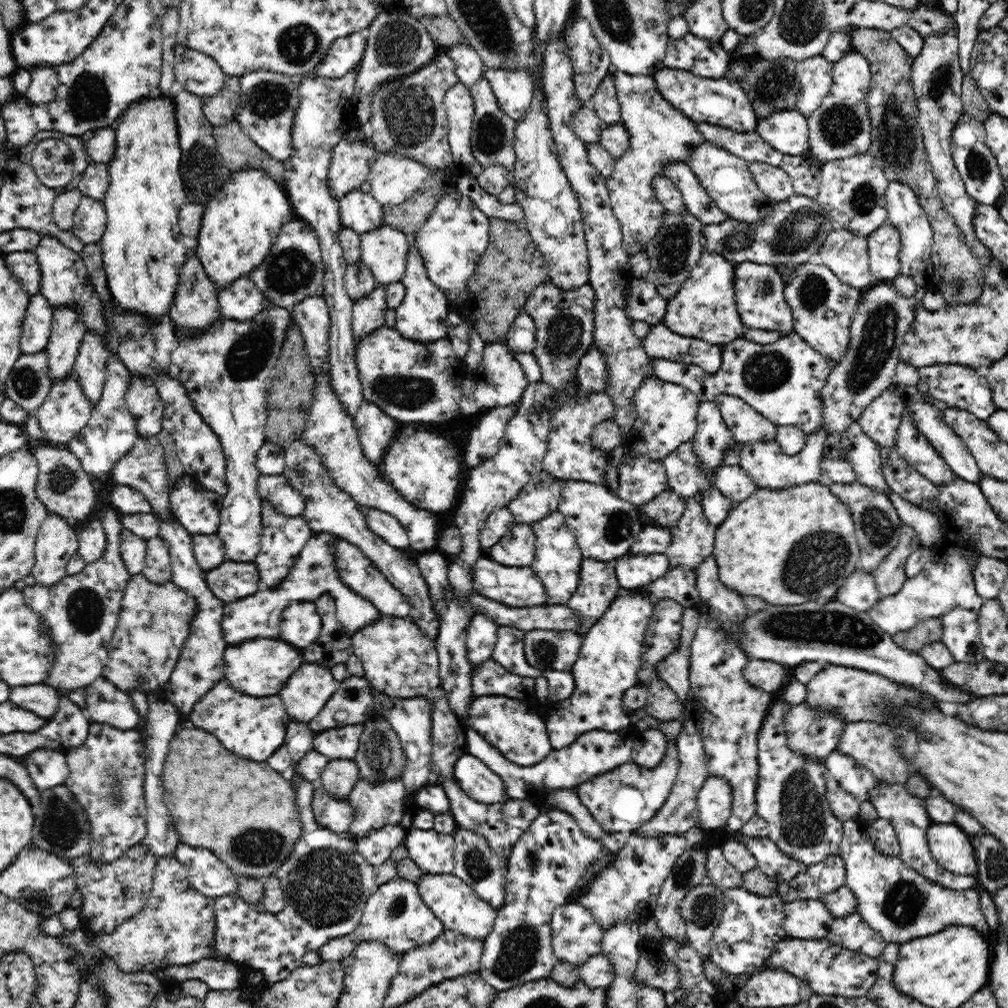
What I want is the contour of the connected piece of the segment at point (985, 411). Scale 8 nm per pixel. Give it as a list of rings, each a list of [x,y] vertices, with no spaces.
[[[937,365],[920,367],[919,374],[928,384],[930,394],[936,400],[946,402],[950,408],[967,410],[980,420],[987,421],[998,408],[985,378],[984,371],[974,370],[963,365]]]

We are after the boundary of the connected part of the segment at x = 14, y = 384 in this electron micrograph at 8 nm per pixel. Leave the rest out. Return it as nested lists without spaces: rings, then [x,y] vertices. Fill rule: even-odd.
[[[45,352],[22,354],[10,372],[4,394],[16,401],[24,410],[36,410],[42,406],[52,388],[53,381],[48,374],[50,372]]]

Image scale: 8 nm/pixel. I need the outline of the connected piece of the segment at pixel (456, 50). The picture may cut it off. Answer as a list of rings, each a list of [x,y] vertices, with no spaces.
[[[464,42],[445,49],[456,64],[456,75],[466,87],[470,88],[485,72],[484,61],[472,45]]]

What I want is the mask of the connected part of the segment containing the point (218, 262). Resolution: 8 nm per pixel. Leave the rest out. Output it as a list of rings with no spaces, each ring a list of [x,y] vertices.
[[[254,167],[234,171],[224,182],[220,192],[205,206],[200,235],[197,237],[196,254],[202,262],[202,268],[210,280],[214,281],[218,290],[226,288],[226,285],[238,278],[249,277],[250,272],[258,268],[271,252],[282,226],[297,219],[298,216],[288,199],[284,185],[274,180],[266,171]]]

